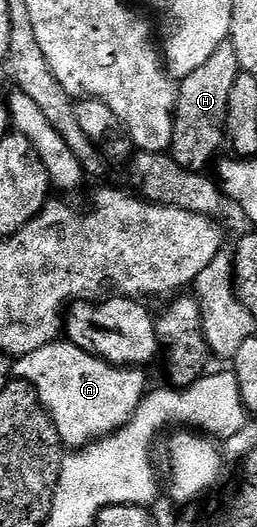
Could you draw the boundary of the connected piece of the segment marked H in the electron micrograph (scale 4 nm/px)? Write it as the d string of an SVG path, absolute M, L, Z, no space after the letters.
M227 42L219 46L216 54L212 54L212 58L204 62L204 66L181 77L178 84L178 110L168 152L184 170L205 173L206 167L219 159L218 151L226 144L228 97L239 71L236 50Z

